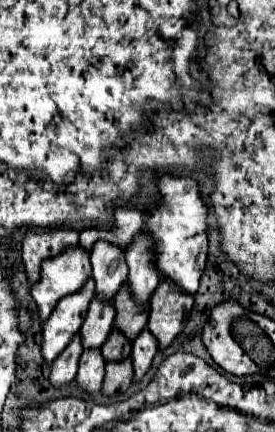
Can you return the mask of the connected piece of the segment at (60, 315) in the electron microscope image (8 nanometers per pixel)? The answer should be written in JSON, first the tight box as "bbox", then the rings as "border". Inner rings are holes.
{"bbox":[41,278,93,364],"border":[[[91,278],[87,280],[87,286],[83,290],[69,294],[67,298],[61,298],[55,306],[55,314],[47,320],[47,326],[43,326],[43,344],[41,354],[47,364],[51,364],[73,340],[73,334],[79,332],[79,326],[83,324],[83,318],[87,314],[89,302],[93,300]]]}

